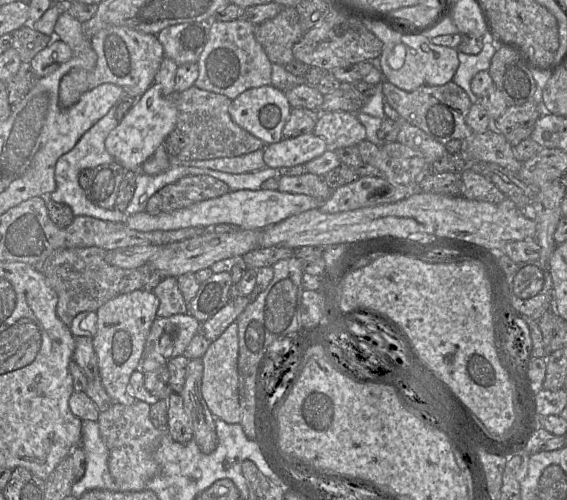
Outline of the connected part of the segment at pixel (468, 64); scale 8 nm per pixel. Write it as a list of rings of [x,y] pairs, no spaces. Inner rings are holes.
[[[487,38],[480,53],[475,55],[458,51],[459,66],[454,74],[453,81],[468,95],[472,104],[478,103],[479,98],[471,90],[471,80],[480,71],[488,71],[491,59],[497,46]]]

